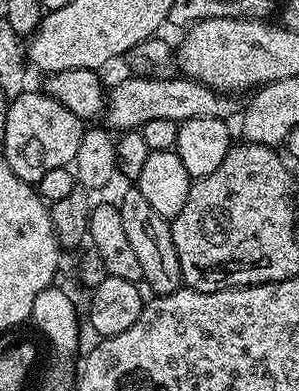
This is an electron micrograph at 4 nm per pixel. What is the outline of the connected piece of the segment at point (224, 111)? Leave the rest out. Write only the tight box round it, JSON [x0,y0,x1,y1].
[104,75,234,130]

